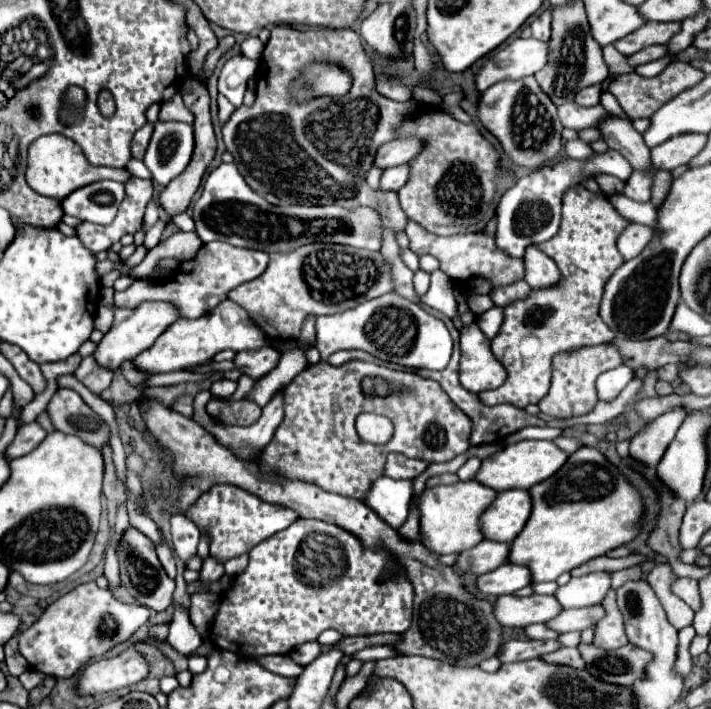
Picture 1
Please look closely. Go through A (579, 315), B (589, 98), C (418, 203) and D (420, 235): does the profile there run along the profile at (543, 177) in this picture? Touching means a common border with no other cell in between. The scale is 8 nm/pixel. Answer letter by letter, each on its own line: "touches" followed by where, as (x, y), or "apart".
A: touches (560, 213)
B: apart
C: touches (502, 195)
D: touches (504, 251)

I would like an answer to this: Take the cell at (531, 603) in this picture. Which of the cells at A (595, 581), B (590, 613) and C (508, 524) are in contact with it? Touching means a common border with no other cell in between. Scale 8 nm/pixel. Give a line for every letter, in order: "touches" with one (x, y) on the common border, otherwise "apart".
A: touches (558, 601)
B: touches (555, 616)
C: apart

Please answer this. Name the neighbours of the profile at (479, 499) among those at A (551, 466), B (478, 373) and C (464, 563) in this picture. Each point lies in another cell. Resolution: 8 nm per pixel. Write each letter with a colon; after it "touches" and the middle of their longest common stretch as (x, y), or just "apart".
A: touches (486, 485)
B: apart
C: touches (471, 547)

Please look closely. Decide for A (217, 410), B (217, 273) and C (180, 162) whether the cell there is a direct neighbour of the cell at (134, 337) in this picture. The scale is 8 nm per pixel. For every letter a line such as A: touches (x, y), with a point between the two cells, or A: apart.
A: apart
B: touches (144, 301)
C: apart

